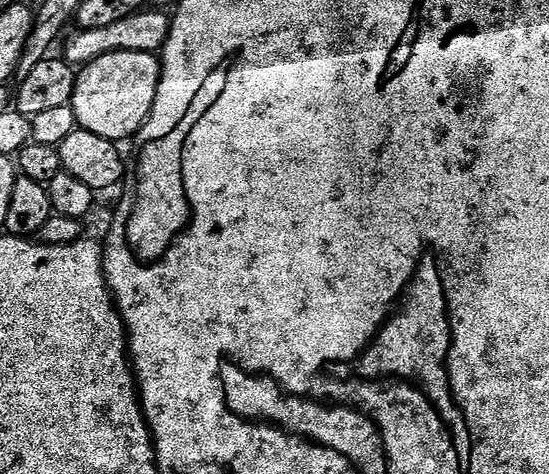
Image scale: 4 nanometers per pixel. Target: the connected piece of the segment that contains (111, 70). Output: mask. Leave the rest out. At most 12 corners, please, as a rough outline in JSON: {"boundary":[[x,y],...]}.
{"boundary":[[118,50],[78,71],[78,129],[116,144],[151,115],[152,52]]}

